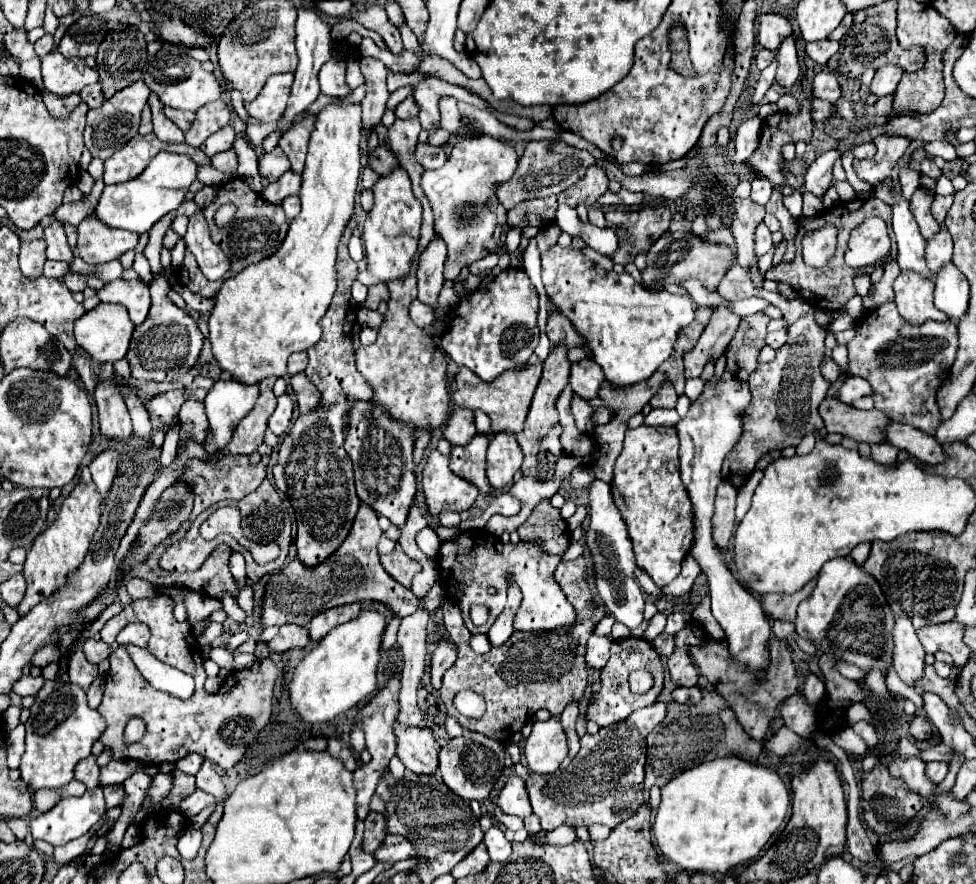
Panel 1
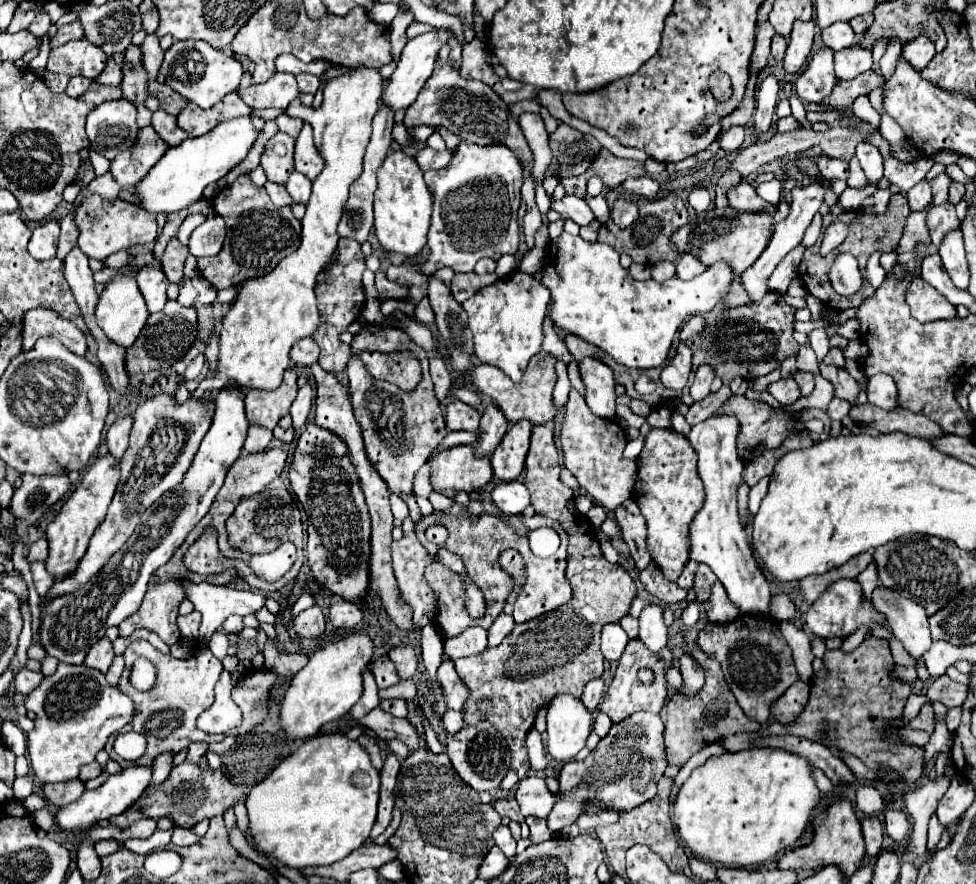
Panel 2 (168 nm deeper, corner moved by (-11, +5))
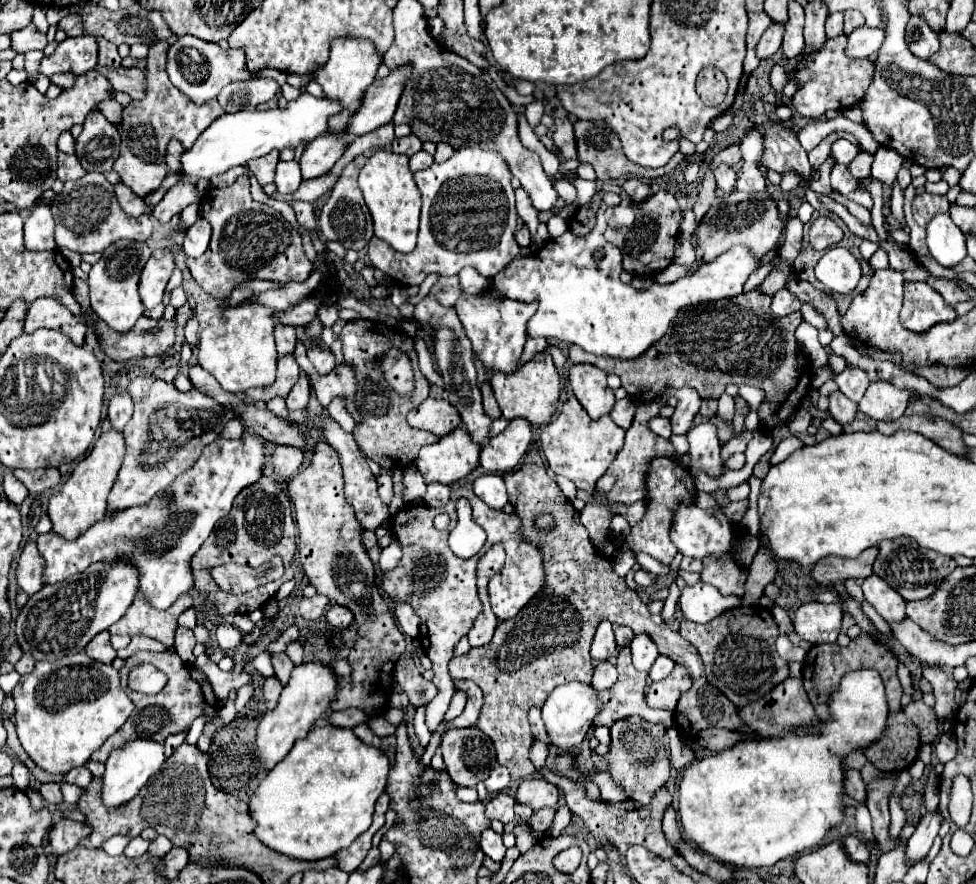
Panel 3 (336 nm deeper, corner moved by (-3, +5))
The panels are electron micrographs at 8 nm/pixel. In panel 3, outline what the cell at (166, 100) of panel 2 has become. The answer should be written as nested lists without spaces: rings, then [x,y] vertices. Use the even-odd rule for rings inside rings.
[[[97,65],[95,71],[99,71],[111,85],[115,91],[123,91],[127,95],[131,95],[131,99],[143,99],[145,95],[145,77],[143,71],[137,67],[103,67]]]

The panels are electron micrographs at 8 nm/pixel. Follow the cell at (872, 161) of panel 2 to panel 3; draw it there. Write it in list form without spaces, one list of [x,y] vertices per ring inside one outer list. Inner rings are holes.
[[[839,139],[831,145],[831,157],[835,159],[835,163],[841,163],[841,165],[849,165],[857,157],[857,153],[859,149],[845,139]]]

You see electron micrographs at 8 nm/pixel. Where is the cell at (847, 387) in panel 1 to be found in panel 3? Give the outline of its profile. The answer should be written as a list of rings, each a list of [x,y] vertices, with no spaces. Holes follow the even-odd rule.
[[[877,381],[867,387],[859,411],[875,421],[897,421],[915,395],[913,389],[897,389],[887,381]]]

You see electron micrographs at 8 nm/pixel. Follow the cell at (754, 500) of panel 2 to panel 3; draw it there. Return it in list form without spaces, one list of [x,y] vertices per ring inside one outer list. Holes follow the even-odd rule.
[[[739,483],[739,485],[729,487],[729,489],[725,491],[725,497],[727,497],[729,501],[741,501],[741,499],[745,499],[747,495],[749,495],[749,483]]]

